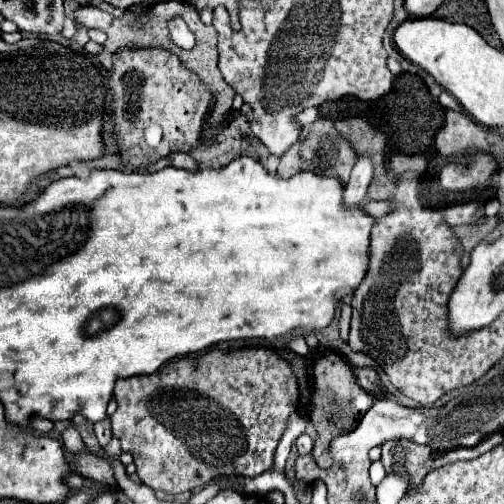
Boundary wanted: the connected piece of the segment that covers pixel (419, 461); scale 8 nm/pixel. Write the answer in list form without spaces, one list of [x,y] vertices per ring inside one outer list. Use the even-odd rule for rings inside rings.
[[[390,440],[382,444],[382,464],[386,472],[392,472],[394,468],[400,472],[408,472],[412,476],[410,488],[414,488],[414,486],[420,486],[418,482],[422,482],[422,478],[434,468],[434,458],[432,458],[430,446],[418,446],[416,442],[410,442],[410,440]]]

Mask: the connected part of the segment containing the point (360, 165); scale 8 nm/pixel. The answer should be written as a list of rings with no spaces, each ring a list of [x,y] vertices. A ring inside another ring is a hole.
[[[360,156],[352,174],[350,174],[350,180],[348,184],[344,186],[344,206],[352,208],[352,206],[358,206],[366,200],[366,190],[368,190],[368,184],[372,180],[372,160],[370,156]]]

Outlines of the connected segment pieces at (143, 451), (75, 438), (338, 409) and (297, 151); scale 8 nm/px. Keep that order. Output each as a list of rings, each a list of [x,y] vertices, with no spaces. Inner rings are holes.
[[[210,348],[188,356],[196,358],[172,358],[154,374],[124,378],[114,386],[118,410],[110,416],[112,432],[120,438],[122,450],[134,456],[142,484],[166,494],[182,494],[222,476],[254,478],[272,468],[274,450],[298,404],[298,380],[288,362],[270,348],[240,348],[232,352]]]
[[[68,428],[68,430],[62,434],[62,442],[64,442],[66,450],[70,450],[72,454],[80,454],[80,448],[82,448],[82,450],[88,450],[86,444],[84,444],[84,440],[82,440],[82,436],[80,436],[80,432],[78,432],[76,428]]]
[[[324,350],[314,356],[314,394],[312,394],[312,410],[310,410],[308,418],[312,420],[312,424],[318,432],[312,456],[316,458],[316,462],[322,468],[328,468],[332,464],[332,458],[328,454],[330,440],[334,436],[340,436],[342,432],[354,430],[356,424],[360,422],[362,414],[372,404],[374,404],[374,398],[364,388],[358,386],[352,368],[348,366],[348,362],[342,356],[338,356],[332,350]]]
[[[298,140],[294,146],[290,146],[282,154],[276,174],[280,174],[280,178],[290,178],[290,176],[298,174],[302,170],[302,166],[306,166],[306,158],[302,158],[302,140]]]

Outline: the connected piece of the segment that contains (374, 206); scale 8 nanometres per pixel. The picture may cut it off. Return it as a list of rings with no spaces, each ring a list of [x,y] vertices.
[[[368,200],[368,202],[364,204],[364,212],[370,214],[370,216],[374,216],[374,218],[380,218],[382,214],[390,212],[390,208],[386,208],[386,200],[384,200],[384,202],[374,202],[374,200],[370,202],[370,200]]]

